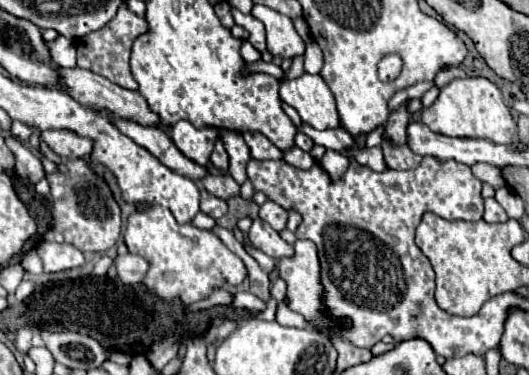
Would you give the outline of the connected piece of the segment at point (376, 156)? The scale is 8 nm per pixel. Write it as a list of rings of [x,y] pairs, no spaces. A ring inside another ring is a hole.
[[[376,146],[376,148],[352,148],[352,150],[346,150],[344,154],[354,156],[362,166],[368,166],[376,172],[386,170],[386,162],[384,162],[384,154],[382,154],[380,146]]]

